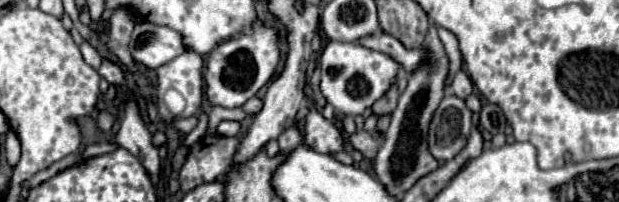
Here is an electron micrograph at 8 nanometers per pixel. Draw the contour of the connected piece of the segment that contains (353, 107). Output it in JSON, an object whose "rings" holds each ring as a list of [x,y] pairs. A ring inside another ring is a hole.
{"rings":[[[328,42],[322,56],[320,56],[320,90],[326,96],[328,104],[332,104],[338,112],[358,116],[364,114],[376,100],[380,100],[400,76],[402,66],[384,52],[368,50],[360,44],[342,44],[342,42]]]}

